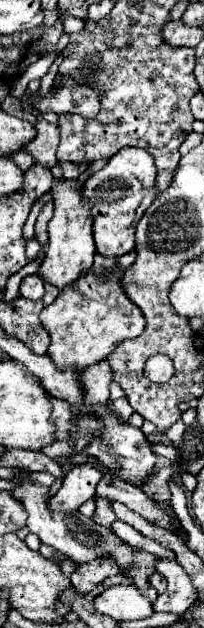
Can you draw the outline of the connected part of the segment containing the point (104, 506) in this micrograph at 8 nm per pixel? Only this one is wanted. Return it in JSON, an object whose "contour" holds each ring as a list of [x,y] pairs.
{"contour":[[[95,499],[95,505],[97,505],[97,509],[95,509],[95,515],[91,519],[95,519],[97,525],[103,525],[103,527],[111,529],[113,521],[117,519],[113,509],[111,509],[111,503],[107,499]]]}

